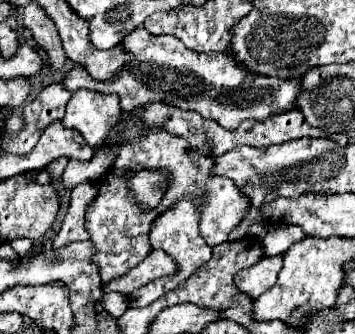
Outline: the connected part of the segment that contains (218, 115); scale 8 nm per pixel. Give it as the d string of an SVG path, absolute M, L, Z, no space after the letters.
M143 28L127 34L123 40L133 60L123 66L121 74L109 82L95 82L81 66L75 66L65 78L63 86L69 92L79 88L99 90L103 94L117 94L123 110L133 110L145 102L165 102L181 110L193 110L203 118L215 120L225 130L235 130L247 118L265 120L295 106L299 94L299 78L283 80L269 76L249 76L243 72L229 54L223 52L191 52L175 36L153 36Z

